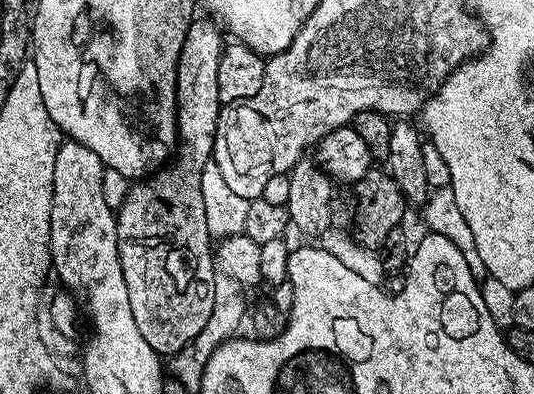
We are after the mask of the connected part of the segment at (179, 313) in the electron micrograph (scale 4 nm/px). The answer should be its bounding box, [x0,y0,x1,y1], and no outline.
[116,17,223,357]

